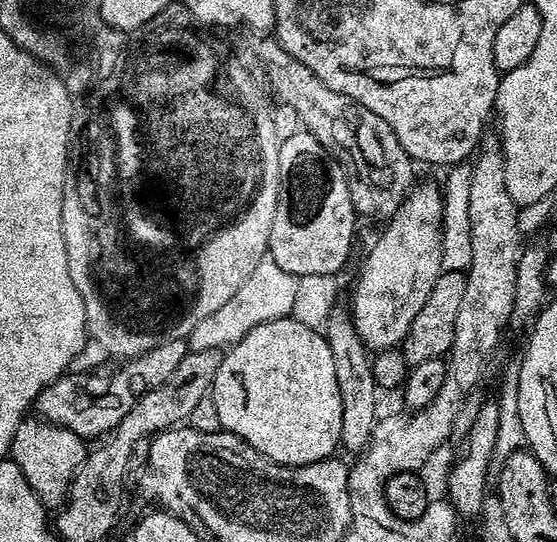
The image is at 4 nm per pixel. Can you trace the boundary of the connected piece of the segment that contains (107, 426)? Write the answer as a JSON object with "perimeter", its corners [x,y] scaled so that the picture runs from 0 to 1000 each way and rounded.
{"perimeter":[[[189,672],[154,690],[110,690],[90,710],[75,716],[61,744],[63,762],[83,779],[126,790],[126,797],[153,812],[199,801],[219,768],[233,760],[248,732],[246,721],[237,721],[235,694],[215,677],[221,673],[208,673],[212,675],[201,677],[199,672]]]}

